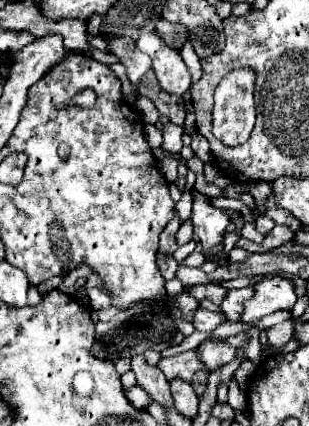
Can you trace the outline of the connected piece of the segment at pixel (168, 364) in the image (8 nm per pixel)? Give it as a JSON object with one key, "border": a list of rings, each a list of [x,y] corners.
{"border":[[[195,349],[179,353],[179,355],[173,355],[173,357],[165,357],[155,367],[165,375],[167,381],[173,381],[173,379],[191,381],[195,371],[205,369],[205,365],[201,365],[201,361],[197,361]]]}

